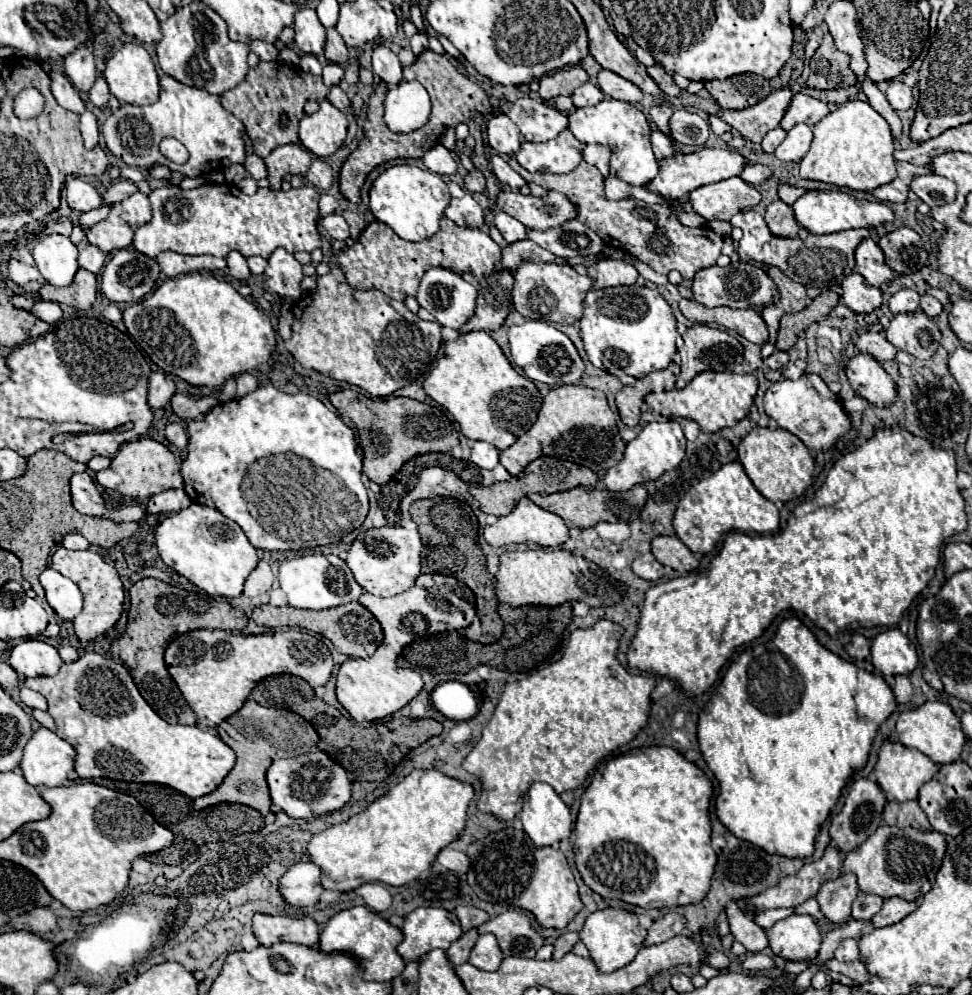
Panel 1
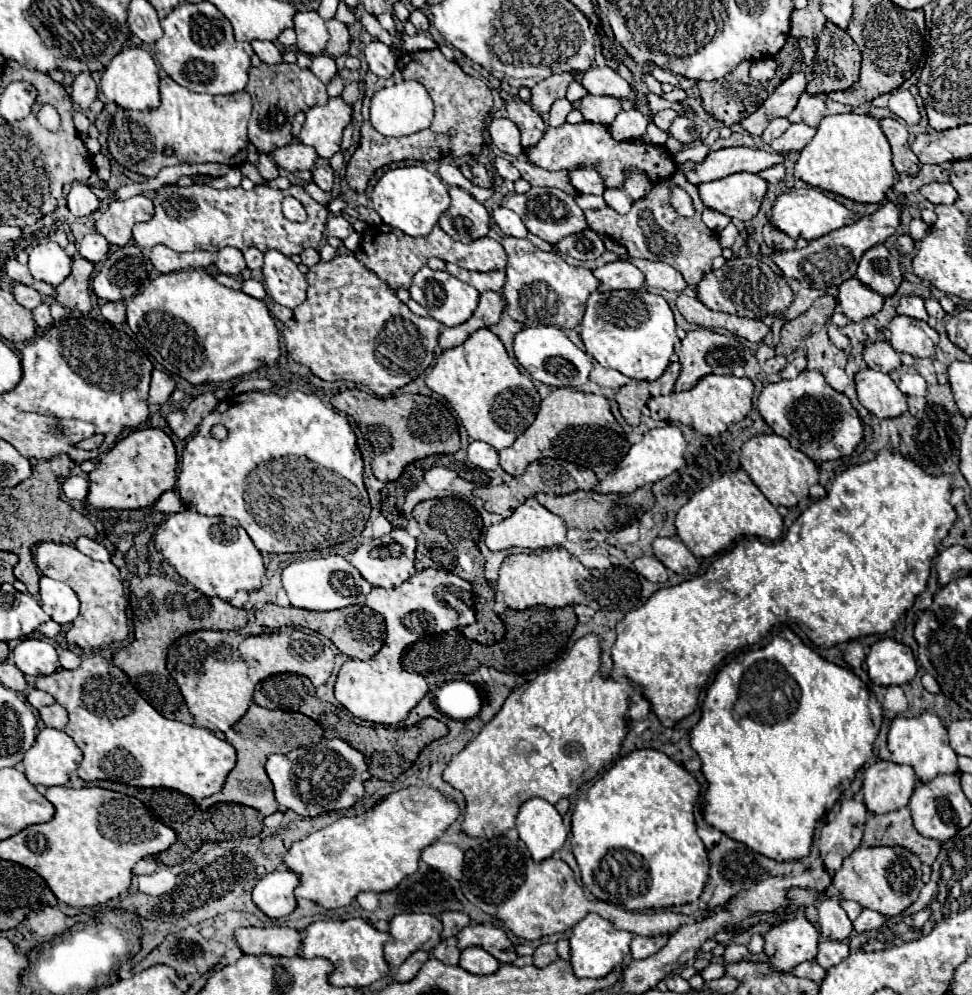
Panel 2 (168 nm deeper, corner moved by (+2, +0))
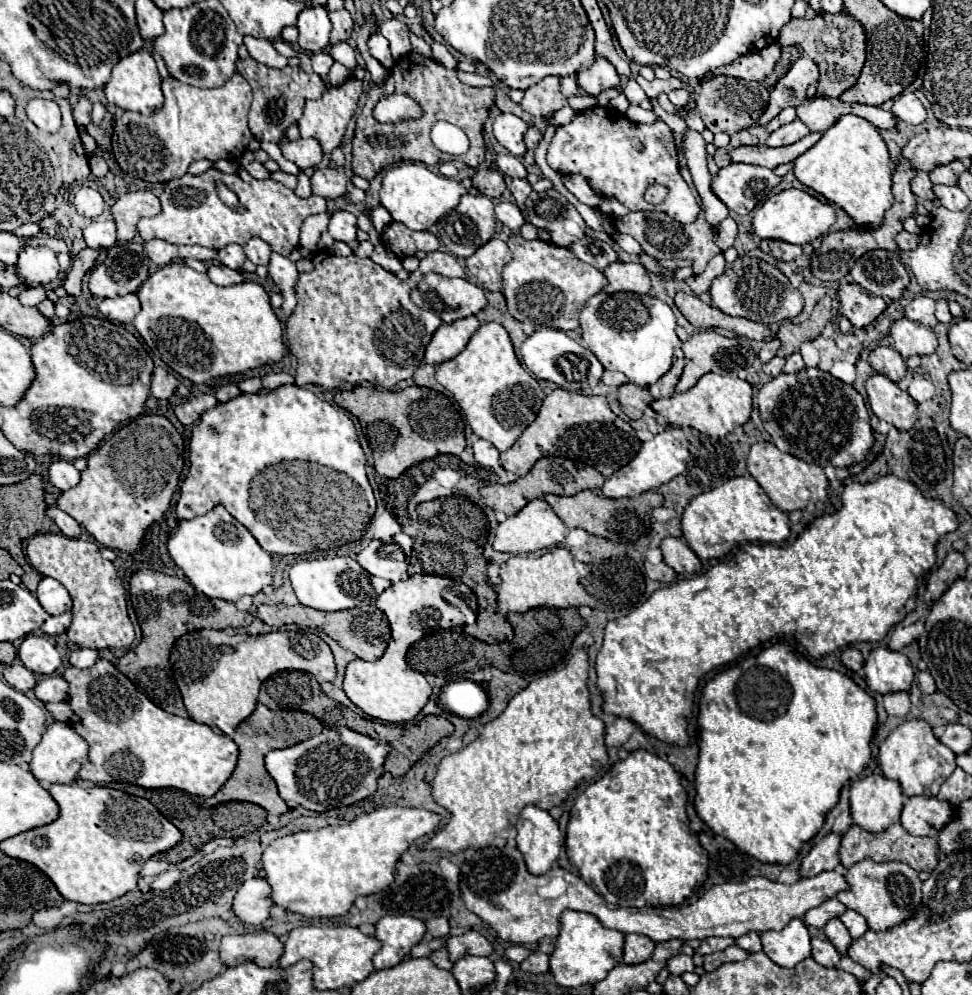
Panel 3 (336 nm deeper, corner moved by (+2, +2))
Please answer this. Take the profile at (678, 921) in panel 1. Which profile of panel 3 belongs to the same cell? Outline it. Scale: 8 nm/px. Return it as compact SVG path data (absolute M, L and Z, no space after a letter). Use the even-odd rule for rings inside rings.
M626 934L624 942L624 964L640 964L648 960L654 952L654 942L642 934Z

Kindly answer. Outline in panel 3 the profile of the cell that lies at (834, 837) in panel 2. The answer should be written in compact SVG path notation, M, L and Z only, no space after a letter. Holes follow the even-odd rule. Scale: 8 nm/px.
M828 834L824 836L804 858L800 864L800 876L816 876L824 870L834 870L840 860L838 860L838 848L840 848L840 836Z

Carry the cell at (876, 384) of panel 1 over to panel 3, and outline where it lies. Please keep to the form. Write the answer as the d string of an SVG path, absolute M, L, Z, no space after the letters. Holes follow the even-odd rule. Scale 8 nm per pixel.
M874 374L866 382L868 402L878 420L896 426L900 432L908 432L918 420L918 406L906 390L888 380L882 374Z

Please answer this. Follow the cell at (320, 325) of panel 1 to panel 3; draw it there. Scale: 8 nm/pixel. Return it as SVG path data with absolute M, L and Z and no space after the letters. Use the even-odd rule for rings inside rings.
M438 250L430 252L406 280L356 254L342 258L332 252L318 252L312 262L314 270L298 276L296 312L286 322L290 352L298 360L296 384L318 384L334 390L342 382L356 384L366 380L374 386L392 388L400 380L412 378L414 368L422 362L426 344L442 320L434 312L416 306L410 300L410 292L428 272L464 276L456 256ZM398 350L404 352L404 358L396 356Z

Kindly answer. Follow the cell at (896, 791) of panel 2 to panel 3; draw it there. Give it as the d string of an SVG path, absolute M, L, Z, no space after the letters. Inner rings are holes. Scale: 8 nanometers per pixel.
M870 774L850 786L850 814L856 826L866 832L884 832L888 826L900 822L900 812L904 806L904 794L896 780L886 780L882 774Z

